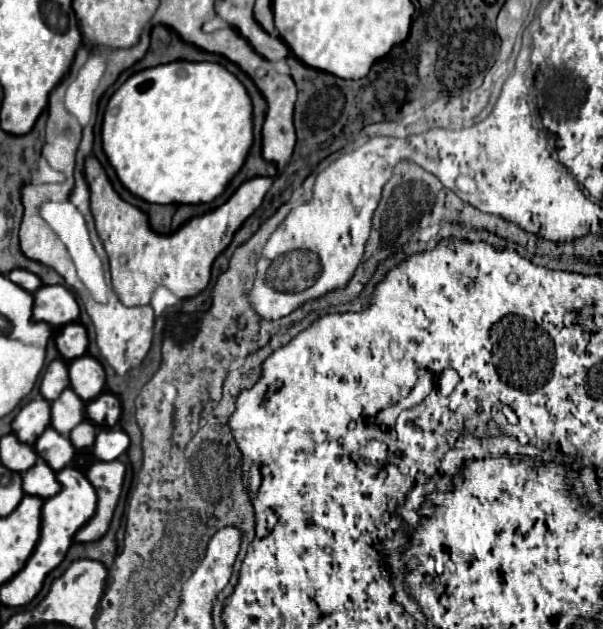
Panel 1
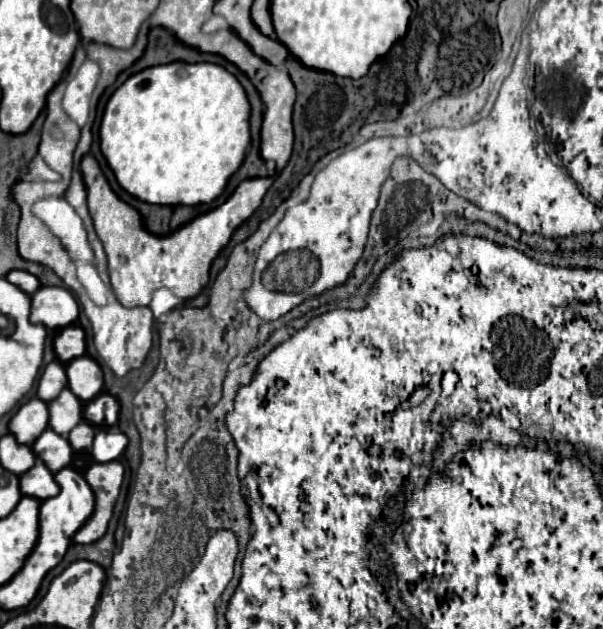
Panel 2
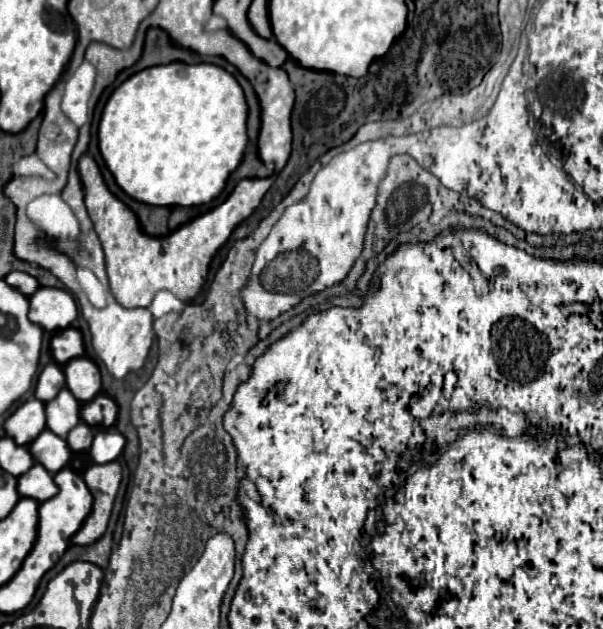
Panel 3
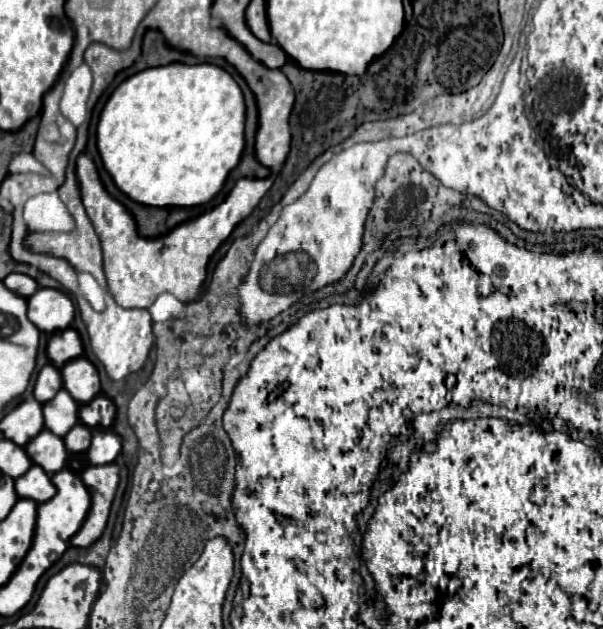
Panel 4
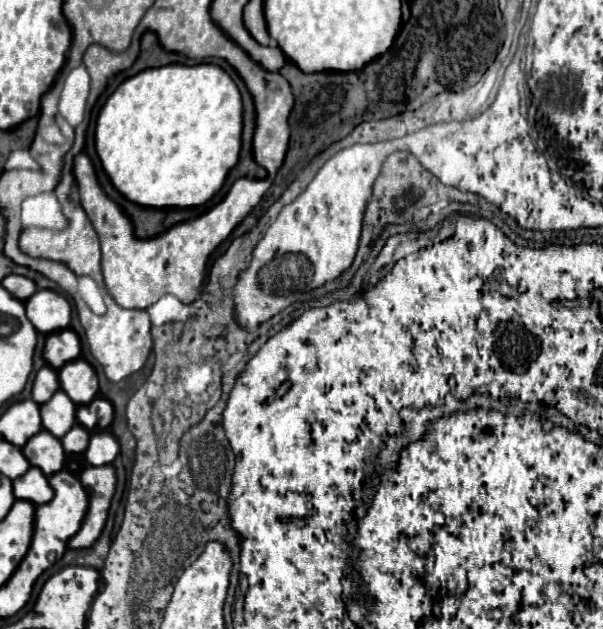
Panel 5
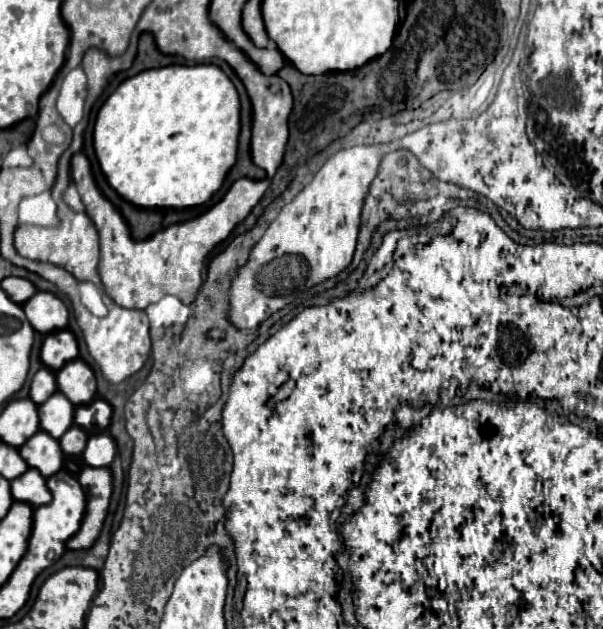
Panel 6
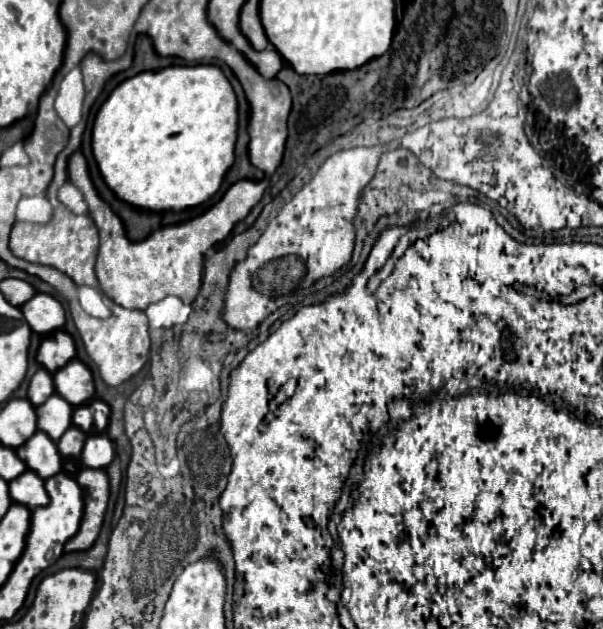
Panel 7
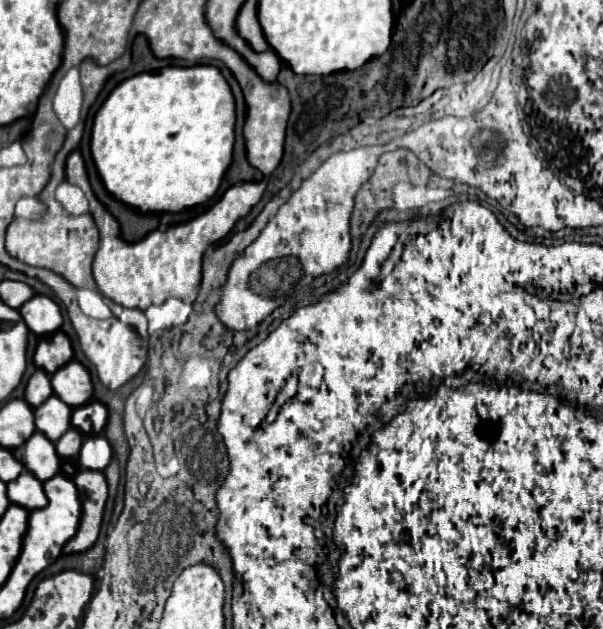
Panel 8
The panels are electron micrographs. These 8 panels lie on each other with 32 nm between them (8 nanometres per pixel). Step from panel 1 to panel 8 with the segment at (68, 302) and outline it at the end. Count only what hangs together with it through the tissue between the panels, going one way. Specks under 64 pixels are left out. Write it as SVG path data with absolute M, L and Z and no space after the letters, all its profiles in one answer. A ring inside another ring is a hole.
M36 294L26 304L22 304L20 314L34 334L52 334L64 322L58 302L42 294Z

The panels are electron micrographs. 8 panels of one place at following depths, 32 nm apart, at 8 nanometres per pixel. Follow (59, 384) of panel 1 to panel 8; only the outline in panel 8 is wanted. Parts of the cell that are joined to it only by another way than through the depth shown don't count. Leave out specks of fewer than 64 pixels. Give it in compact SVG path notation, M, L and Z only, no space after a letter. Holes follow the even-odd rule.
M42 368L36 370L32 374L32 378L28 380L28 386L26 386L26 402L30 406L40 406L48 396L52 396L52 384L50 384L50 376L48 372L44 372Z

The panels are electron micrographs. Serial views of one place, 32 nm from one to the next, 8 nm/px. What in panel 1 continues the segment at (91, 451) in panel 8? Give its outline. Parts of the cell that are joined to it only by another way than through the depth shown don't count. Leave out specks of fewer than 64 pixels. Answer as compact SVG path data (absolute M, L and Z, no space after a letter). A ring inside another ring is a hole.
M104 428L98 432L96 436L96 444L94 444L94 454L98 460L116 460L120 458L130 446L130 438L124 430L120 428Z

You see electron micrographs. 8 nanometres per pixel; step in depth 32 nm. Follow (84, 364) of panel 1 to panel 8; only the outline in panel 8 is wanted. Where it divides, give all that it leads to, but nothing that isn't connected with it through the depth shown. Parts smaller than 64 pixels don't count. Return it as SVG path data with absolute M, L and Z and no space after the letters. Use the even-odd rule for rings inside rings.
M70 360L52 374L52 388L54 394L72 408L82 406L92 398L90 372L78 360Z

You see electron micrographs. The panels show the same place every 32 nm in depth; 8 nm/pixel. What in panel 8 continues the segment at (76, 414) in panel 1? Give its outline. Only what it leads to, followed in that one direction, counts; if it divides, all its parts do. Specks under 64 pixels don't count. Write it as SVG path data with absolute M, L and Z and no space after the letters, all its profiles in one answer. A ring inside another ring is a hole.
M52 394L44 404L34 408L34 414L36 428L44 432L52 442L56 442L70 428L72 408L68 408L68 404L64 404L56 394Z

